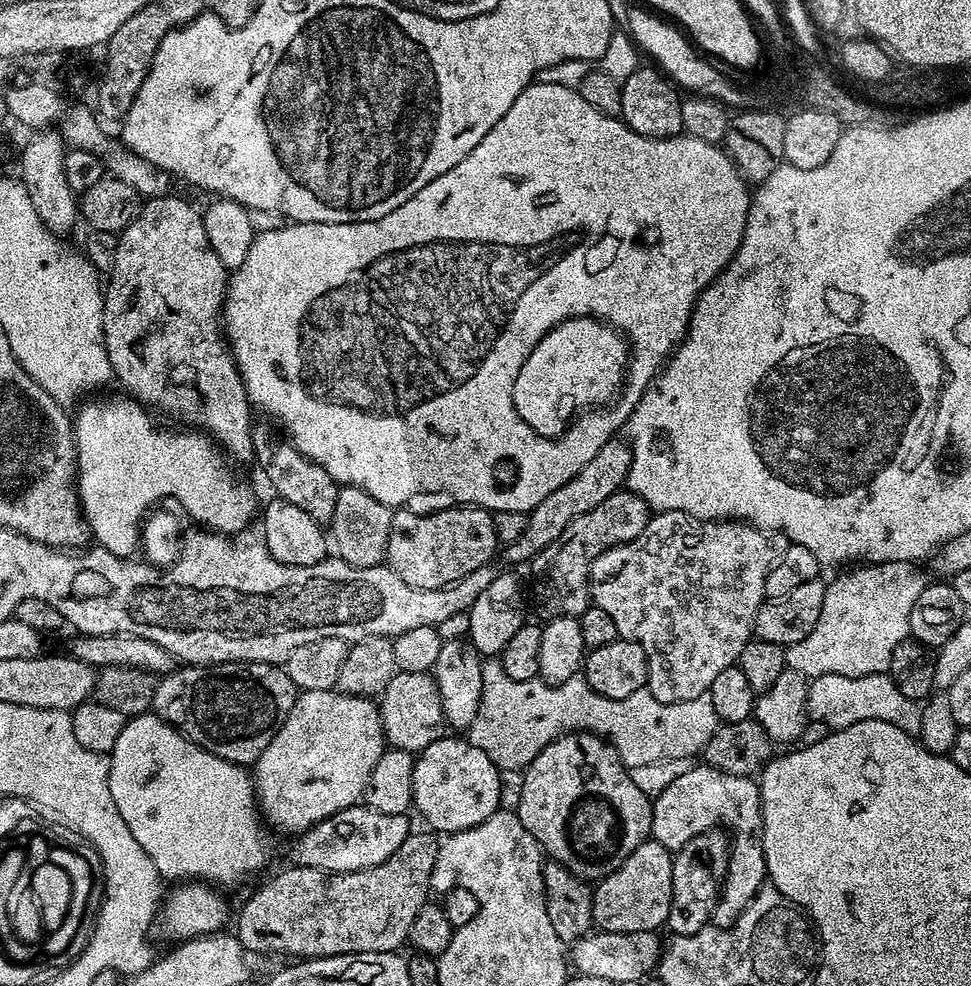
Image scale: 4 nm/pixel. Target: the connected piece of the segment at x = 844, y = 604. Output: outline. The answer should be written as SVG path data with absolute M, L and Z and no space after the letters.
M890 560L887 564L869 563L856 566L853 572L837 578L826 587L826 598L822 600L822 614L818 614L818 626L802 638L802 642L787 645L784 650L785 665L791 671L806 678L822 674L842 674L843 676L865 676L866 674L887 673L890 658L894 658L894 646L909 639L910 610L922 594L926 577L919 572L917 565L902 560Z

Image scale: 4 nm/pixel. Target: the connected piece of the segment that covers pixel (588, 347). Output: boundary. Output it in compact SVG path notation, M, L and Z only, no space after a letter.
M591 316L563 320L526 358L514 382L514 406L522 422L539 436L559 438L585 410L615 401L625 383L629 359L629 341L617 329Z

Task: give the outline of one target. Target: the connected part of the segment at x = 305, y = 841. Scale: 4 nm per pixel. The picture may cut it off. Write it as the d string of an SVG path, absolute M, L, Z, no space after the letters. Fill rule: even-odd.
M367 806L347 808L338 814L329 816L327 820L322 821L321 824L316 824L299 837L300 845L296 848L296 856L300 860L297 861L307 861L311 867L320 868L324 872L357 872L363 868L373 868L386 862L386 858L393 856L402 846L402 842L406 842L406 838L410 835L408 819L407 815L378 814Z

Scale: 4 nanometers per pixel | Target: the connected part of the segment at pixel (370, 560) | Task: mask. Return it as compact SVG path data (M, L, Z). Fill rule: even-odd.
M351 486L341 487L330 525L330 544L335 555L350 566L381 567L388 555L388 539L393 515L393 509L389 505L378 502L378 498L366 494L366 490Z

